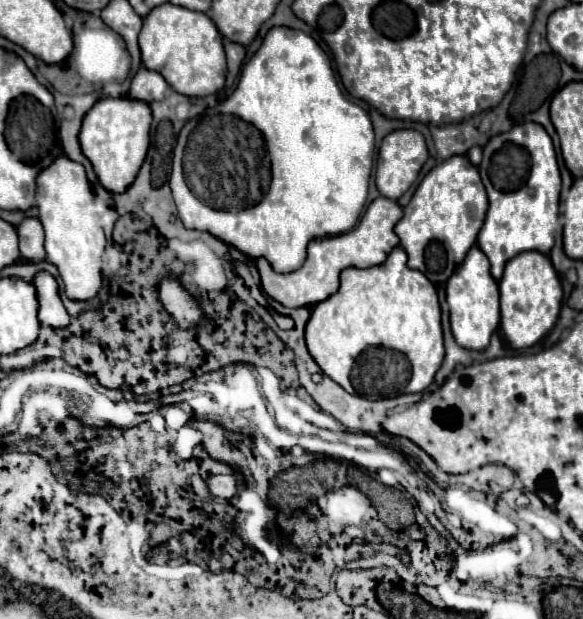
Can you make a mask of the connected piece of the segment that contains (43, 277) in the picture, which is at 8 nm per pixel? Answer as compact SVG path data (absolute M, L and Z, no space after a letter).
M41 272L35 276L33 284L39 300L39 322L51 328L67 328L71 324L71 318L59 298L55 278L51 274Z

